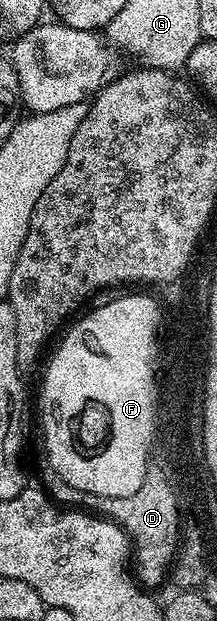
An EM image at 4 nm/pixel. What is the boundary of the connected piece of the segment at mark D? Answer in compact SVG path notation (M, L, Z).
M46 462L41 463L40 480L43 491L57 505L99 514L119 524L127 532L130 548L134 553L134 575L145 589L153 590L163 580L169 579L170 569L178 555L181 525L176 523L177 513L176 508L172 508L172 492L168 492L168 484L164 484L160 476L146 476L142 486L138 486L138 490L134 490L134 494L126 498L102 498L98 494L86 494L70 486L70 482L62 479Z

